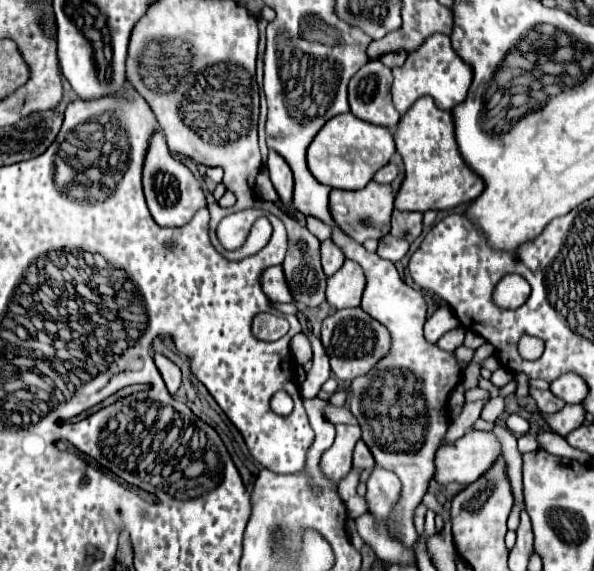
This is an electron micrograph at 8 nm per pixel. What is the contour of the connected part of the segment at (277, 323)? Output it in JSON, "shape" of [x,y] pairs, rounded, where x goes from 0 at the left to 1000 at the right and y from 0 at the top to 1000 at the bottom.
{"shape":[[[438,548],[424,562],[424,583],[434,594],[471,594],[475,587],[485,583],[485,562],[468,552]]]}

